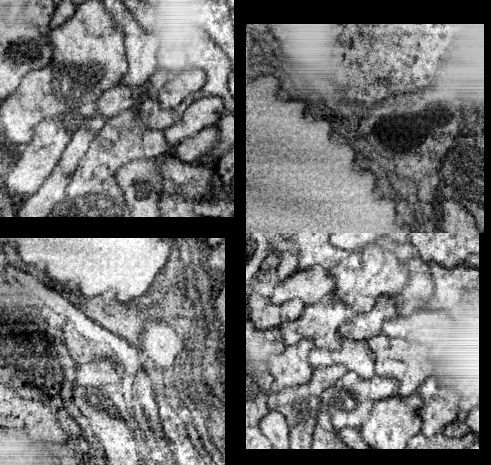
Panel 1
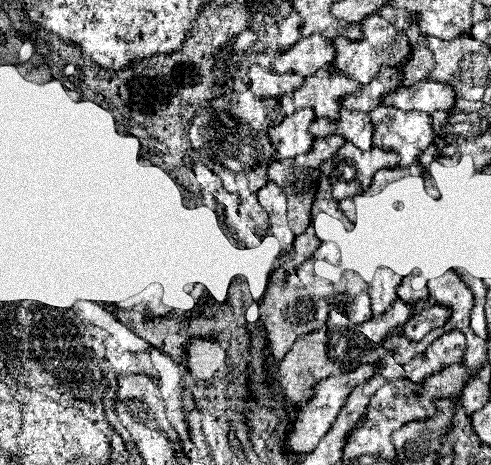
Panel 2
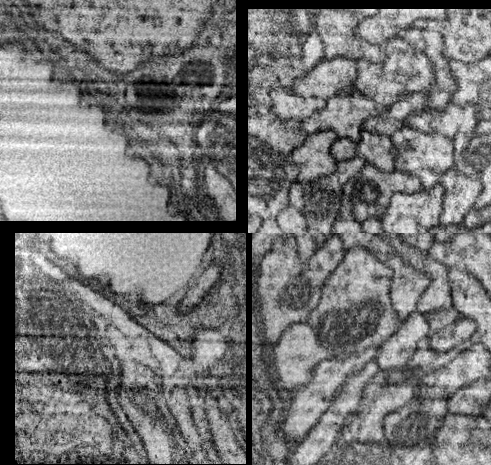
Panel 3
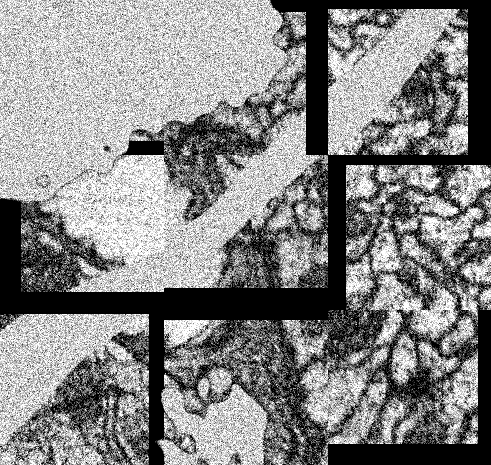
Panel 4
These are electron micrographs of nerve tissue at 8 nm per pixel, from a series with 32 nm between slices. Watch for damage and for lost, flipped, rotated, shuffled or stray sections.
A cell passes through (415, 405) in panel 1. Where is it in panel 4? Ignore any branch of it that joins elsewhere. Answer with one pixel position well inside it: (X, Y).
(447, 236)

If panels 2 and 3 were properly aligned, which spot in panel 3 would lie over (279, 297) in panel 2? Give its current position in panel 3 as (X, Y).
(269, 283)

